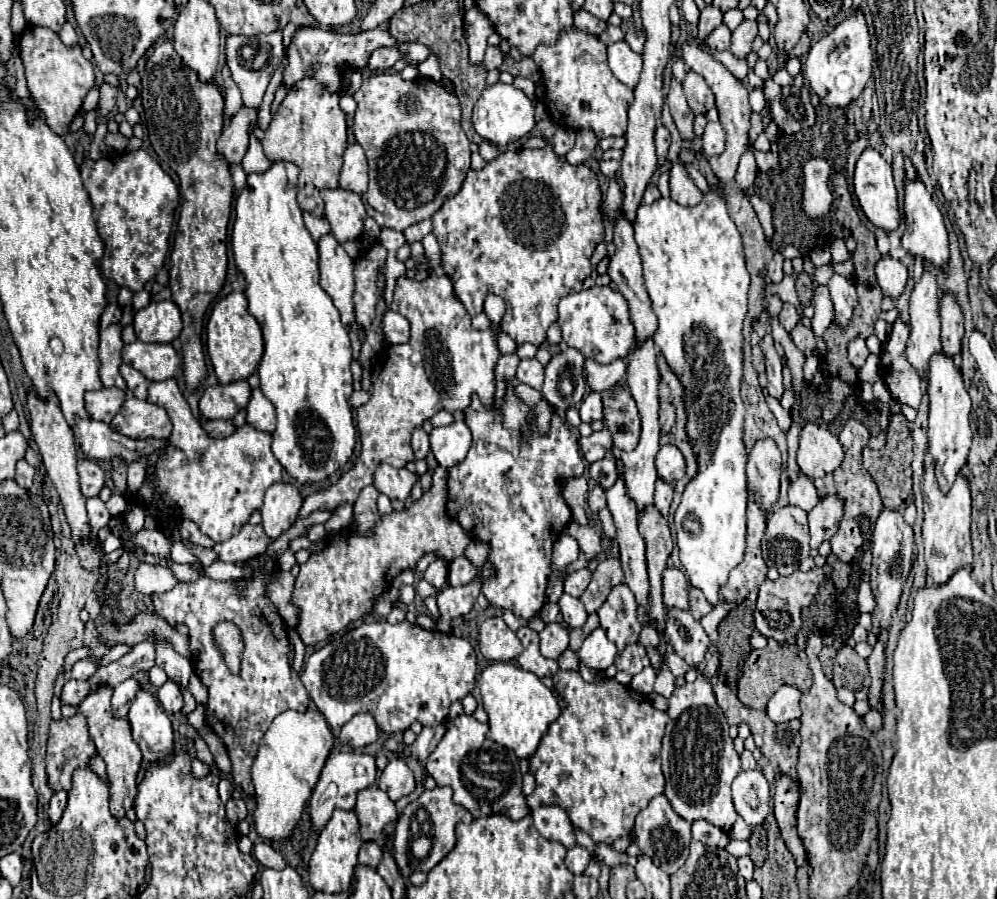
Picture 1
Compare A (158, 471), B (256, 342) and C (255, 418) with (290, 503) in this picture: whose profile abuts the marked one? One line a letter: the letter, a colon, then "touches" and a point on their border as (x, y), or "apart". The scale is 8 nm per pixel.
A: touches (265, 491)
B: apart
C: apart

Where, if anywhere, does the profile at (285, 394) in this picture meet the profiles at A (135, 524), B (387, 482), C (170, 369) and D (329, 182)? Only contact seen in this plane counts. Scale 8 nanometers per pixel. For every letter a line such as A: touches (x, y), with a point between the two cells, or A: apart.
A: apart
B: apart
C: apart
D: touches (297, 181)

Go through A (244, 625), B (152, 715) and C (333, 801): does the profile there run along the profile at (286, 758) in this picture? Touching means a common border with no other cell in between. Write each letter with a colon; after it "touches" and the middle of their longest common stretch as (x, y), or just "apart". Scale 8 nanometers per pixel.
A: touches (262, 738)
B: apart
C: touches (318, 776)

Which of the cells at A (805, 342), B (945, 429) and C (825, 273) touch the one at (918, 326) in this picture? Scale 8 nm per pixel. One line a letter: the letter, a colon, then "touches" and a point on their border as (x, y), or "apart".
A: apart
B: touches (928, 362)
C: apart

